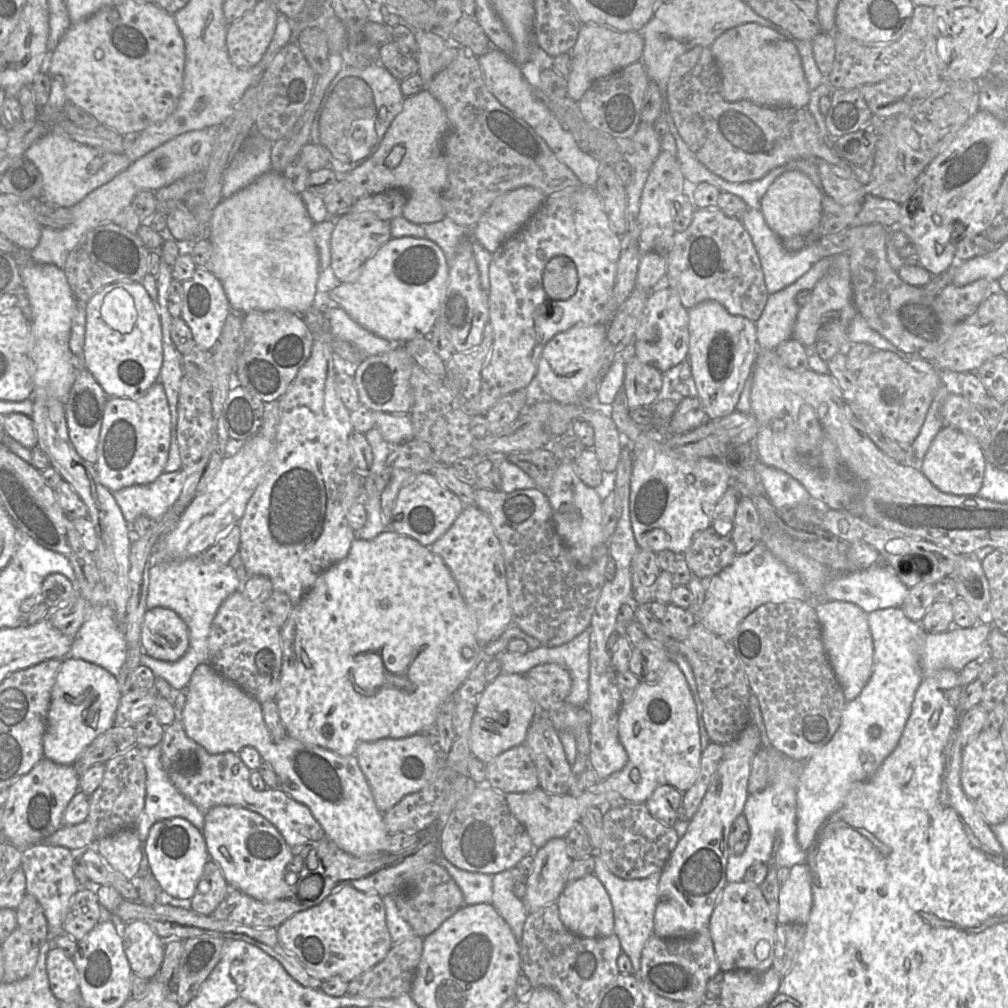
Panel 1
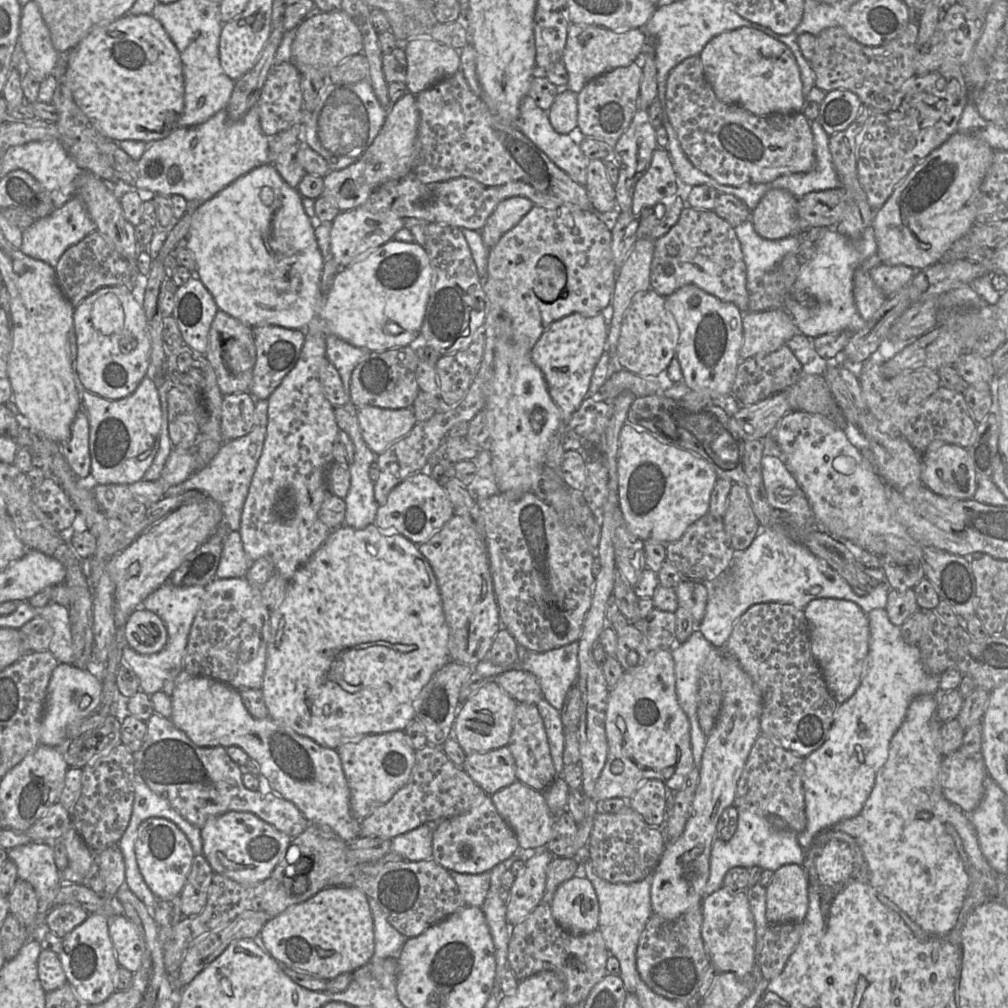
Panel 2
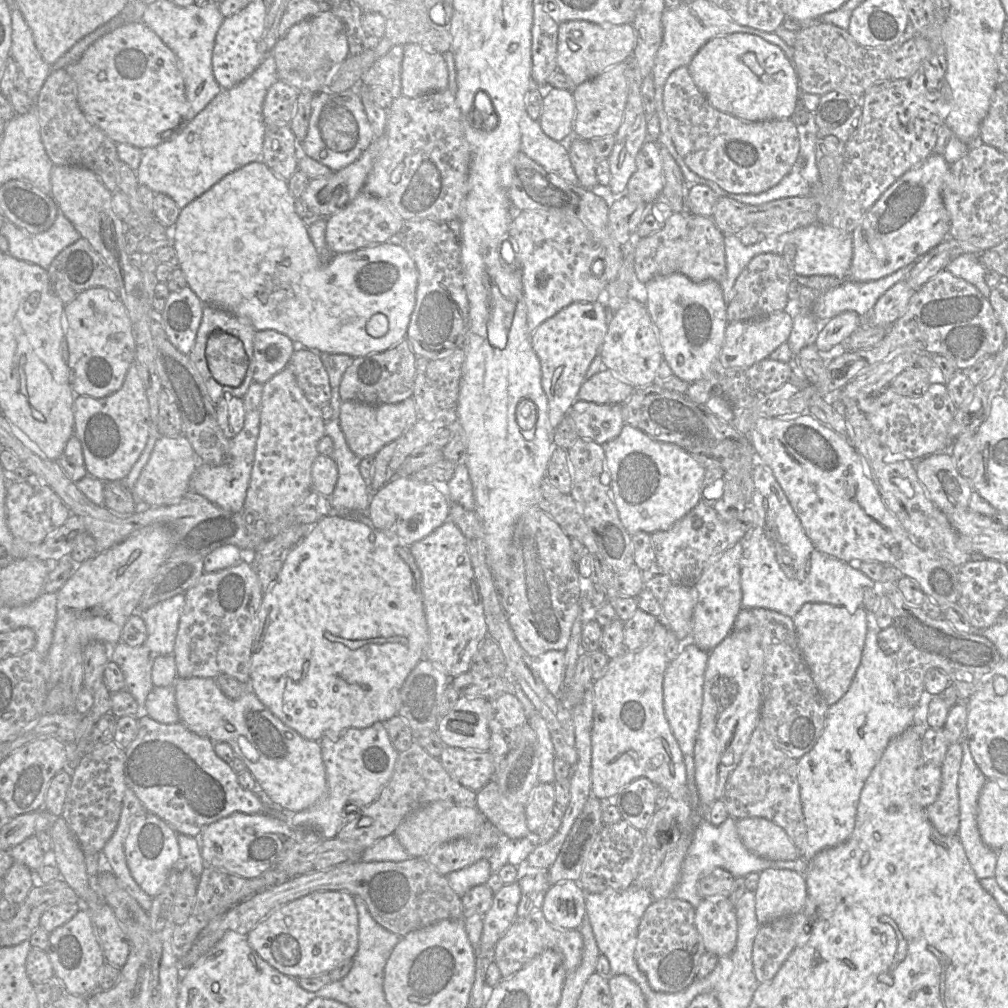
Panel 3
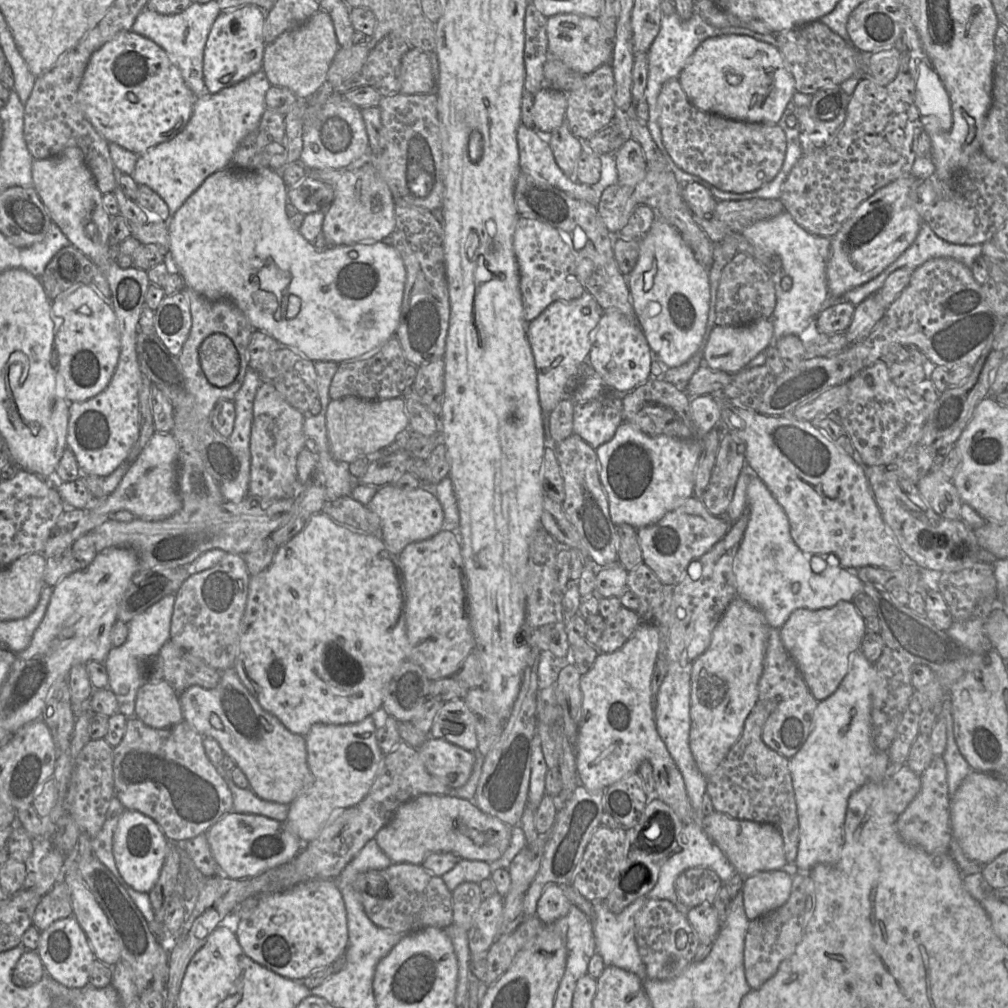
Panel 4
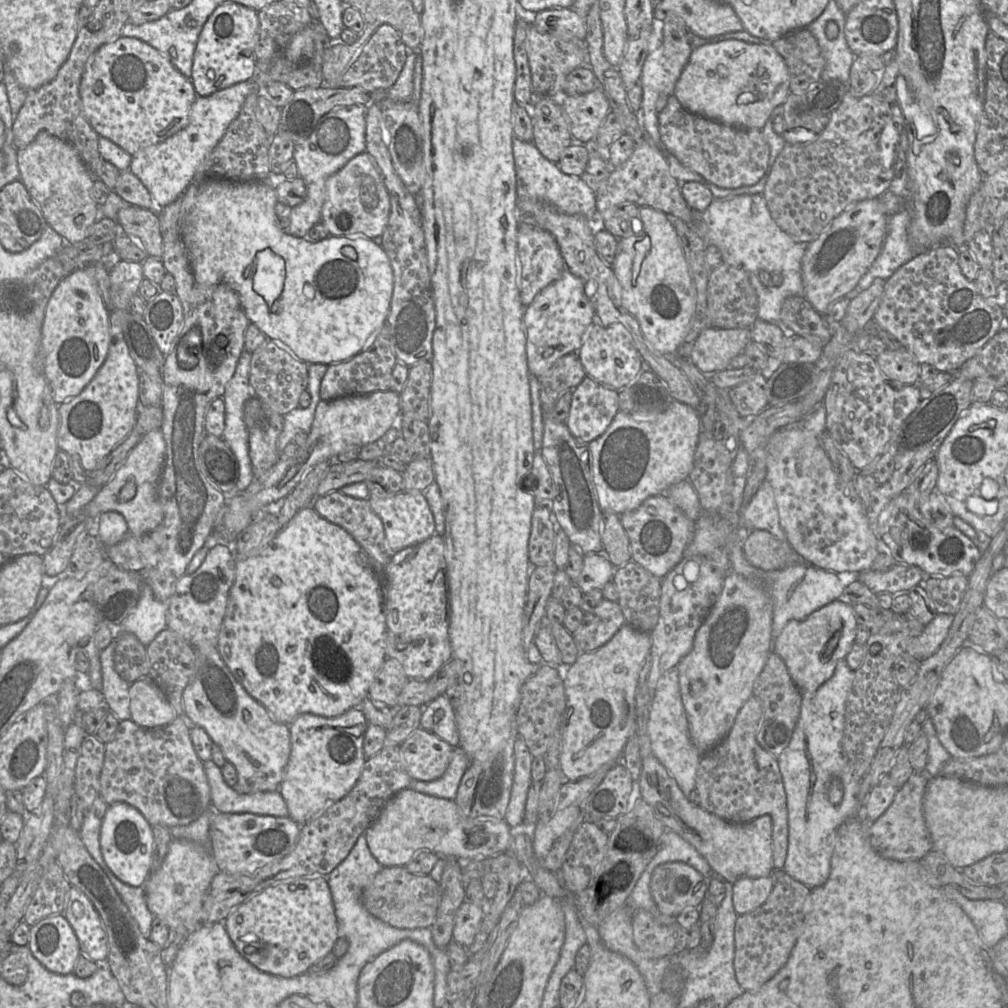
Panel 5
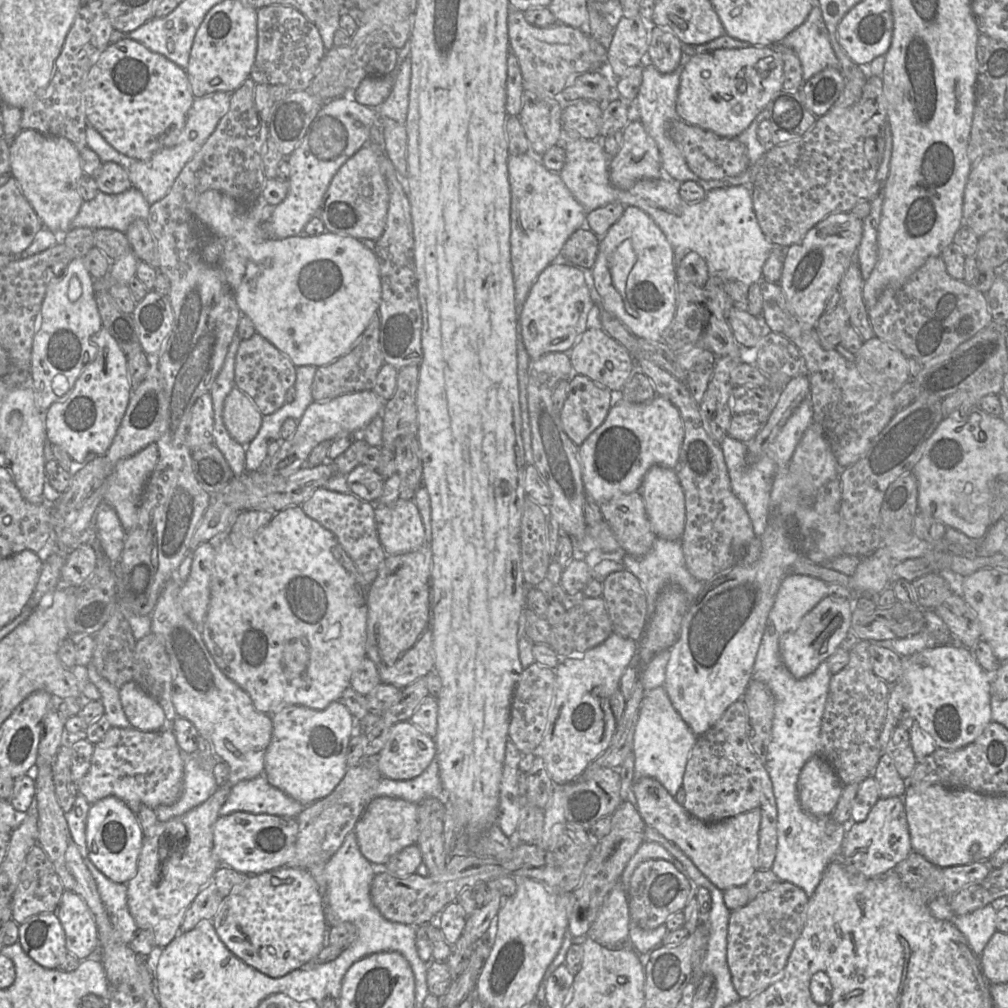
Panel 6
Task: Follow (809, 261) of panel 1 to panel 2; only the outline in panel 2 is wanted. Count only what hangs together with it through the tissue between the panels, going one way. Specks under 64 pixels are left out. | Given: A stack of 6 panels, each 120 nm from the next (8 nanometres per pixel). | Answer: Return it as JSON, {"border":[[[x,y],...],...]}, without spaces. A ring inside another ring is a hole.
{"border":[[[751,219],[735,227],[747,270],[747,289],[751,292],[761,278],[772,270],[788,253],[800,245],[798,236],[777,240],[760,237],[754,230]]]}

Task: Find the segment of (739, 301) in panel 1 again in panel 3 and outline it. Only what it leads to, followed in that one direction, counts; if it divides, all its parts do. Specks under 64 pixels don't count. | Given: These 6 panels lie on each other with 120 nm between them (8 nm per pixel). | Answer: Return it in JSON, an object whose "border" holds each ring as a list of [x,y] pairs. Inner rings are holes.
{"border":[[[691,212],[673,213],[667,219],[662,229],[638,240],[634,251],[634,270],[636,278],[646,284],[656,276],[680,273],[694,282],[715,280],[721,283],[726,276],[724,238],[725,235],[716,226],[712,217],[698,216]]]}

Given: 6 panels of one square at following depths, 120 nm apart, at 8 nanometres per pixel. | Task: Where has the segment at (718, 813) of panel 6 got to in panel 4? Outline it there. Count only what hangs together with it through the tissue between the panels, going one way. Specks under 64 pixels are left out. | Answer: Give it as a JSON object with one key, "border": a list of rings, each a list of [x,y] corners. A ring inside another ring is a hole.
{"border":[[[758,699],[745,720],[740,738],[717,769],[706,778],[706,792],[716,812],[739,820],[776,826],[783,837],[786,860],[794,863],[800,834],[789,759],[769,748],[762,740],[764,724],[774,707],[775,701],[765,702],[765,699]]]}

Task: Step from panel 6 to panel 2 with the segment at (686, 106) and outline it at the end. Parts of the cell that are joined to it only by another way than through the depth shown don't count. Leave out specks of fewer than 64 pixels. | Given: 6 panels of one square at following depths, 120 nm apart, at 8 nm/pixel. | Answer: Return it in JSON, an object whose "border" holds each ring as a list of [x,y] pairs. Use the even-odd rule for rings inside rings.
{"border":[[[741,27],[713,37],[699,53],[699,57],[704,75],[722,103],[738,105],[756,116],[802,112],[805,97],[802,91],[800,70],[792,51],[781,41],[760,30]]]}

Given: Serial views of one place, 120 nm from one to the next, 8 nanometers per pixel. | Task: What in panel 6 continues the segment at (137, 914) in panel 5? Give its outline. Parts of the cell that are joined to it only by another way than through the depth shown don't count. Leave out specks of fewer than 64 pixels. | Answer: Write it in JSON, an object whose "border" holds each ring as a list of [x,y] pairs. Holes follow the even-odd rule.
{"border":[[[84,858],[83,861],[95,880],[98,893],[113,926],[121,939],[129,944],[139,929],[128,909],[126,884],[108,879],[96,867],[93,867],[88,858]]]}

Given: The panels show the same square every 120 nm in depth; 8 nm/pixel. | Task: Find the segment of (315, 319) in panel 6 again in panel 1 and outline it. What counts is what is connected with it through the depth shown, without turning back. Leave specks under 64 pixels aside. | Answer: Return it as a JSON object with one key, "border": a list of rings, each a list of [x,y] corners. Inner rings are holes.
{"border":[[[275,170],[262,174],[229,198],[222,198],[212,211],[207,238],[214,250],[212,273],[221,282],[232,312],[245,315],[257,311],[288,310],[304,315],[314,306],[320,276],[314,225],[301,196],[289,187],[284,175]],[[391,238],[349,280],[330,291],[331,300],[366,330],[398,343],[430,335],[449,277],[442,249],[424,238]]]}

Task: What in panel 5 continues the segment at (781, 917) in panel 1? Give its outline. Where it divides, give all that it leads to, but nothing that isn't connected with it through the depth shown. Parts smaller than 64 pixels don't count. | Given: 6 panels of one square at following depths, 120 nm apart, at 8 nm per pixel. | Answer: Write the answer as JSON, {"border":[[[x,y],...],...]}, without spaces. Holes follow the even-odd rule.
{"border":[[[771,877],[742,878],[732,885],[733,906],[738,915],[759,908],[773,889]]]}

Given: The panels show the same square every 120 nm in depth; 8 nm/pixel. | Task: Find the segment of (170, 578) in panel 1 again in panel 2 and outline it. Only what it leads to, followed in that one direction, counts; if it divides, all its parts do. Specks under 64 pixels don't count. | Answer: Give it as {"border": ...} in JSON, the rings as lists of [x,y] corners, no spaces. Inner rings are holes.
{"border":[[[165,582],[149,594],[139,606],[159,616],[166,627],[168,635],[165,647],[157,653],[143,655],[129,646],[126,646],[122,651],[122,661],[124,664],[129,665],[137,675],[141,692],[151,697],[154,693],[162,691],[164,682],[168,677],[178,676],[182,671],[188,635],[201,605],[204,592],[205,586],[174,586]]]}

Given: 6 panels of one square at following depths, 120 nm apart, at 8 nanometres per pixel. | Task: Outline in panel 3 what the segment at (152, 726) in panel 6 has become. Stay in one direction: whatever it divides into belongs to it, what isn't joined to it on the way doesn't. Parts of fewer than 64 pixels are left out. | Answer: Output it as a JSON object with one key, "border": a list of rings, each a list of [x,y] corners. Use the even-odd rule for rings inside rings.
{"border":[[[174,686],[153,687],[145,702],[145,712],[162,724],[179,723]]]}

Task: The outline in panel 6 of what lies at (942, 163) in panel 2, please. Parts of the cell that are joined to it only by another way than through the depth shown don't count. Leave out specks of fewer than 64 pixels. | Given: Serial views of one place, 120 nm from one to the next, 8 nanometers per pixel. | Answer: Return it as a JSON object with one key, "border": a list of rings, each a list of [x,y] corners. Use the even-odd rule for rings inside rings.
{"border":[[[850,213],[832,214],[812,227],[801,242],[784,250],[783,268],[779,281],[790,311],[804,325],[815,327],[826,312],[826,302],[845,272],[856,259],[863,234],[863,220]]]}

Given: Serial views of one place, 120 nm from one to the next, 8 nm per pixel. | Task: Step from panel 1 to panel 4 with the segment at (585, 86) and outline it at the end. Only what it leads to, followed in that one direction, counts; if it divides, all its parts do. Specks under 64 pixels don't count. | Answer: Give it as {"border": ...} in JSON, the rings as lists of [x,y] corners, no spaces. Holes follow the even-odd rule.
{"border":[[[557,14],[547,19],[549,53],[561,60],[571,71],[589,75],[604,64],[610,63],[613,41],[596,18],[578,14]]]}

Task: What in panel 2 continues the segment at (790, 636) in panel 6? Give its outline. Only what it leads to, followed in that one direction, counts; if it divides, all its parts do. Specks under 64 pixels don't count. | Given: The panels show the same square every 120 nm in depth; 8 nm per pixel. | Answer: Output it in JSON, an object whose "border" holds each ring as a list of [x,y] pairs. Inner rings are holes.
{"border":[[[837,598],[812,600],[803,611],[809,626],[811,653],[820,668],[828,690],[839,704],[844,703],[855,693],[864,674],[870,646],[870,626],[867,613],[854,602]]]}

